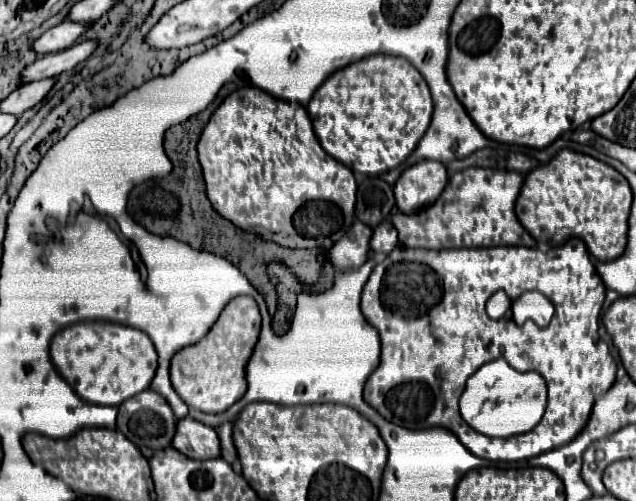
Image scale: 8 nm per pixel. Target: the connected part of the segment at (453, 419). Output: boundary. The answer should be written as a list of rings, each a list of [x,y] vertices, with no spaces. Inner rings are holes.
[[[570,237],[566,243],[562,245],[554,245],[550,247],[550,251],[540,251],[540,249],[528,249],[528,247],[520,246],[497,246],[487,248],[460,248],[460,249],[440,249],[440,251],[434,251],[434,249],[402,249],[402,247],[396,247],[384,261],[380,261],[374,271],[370,273],[368,281],[366,281],[366,287],[362,291],[362,315],[366,317],[366,321],[378,331],[378,335],[382,337],[382,355],[380,355],[380,365],[376,367],[376,371],[368,377],[366,385],[364,385],[364,401],[376,409],[384,419],[400,425],[400,427],[406,427],[406,429],[428,429],[428,427],[444,427],[452,433],[456,433],[456,437],[460,439],[460,443],[476,457],[480,459],[488,459],[488,461],[518,461],[518,459],[528,459],[528,457],[536,457],[540,453],[546,453],[550,449],[556,449],[556,447],[562,447],[566,445],[568,441],[572,441],[572,437],[576,437],[588,417],[590,417],[590,411],[592,411],[592,405],[598,397],[602,397],[614,383],[616,379],[616,361],[612,359],[610,351],[608,351],[608,345],[598,337],[598,321],[600,321],[600,311],[602,311],[602,303],[604,303],[604,295],[606,295],[606,289],[604,289],[604,283],[600,281],[592,261],[590,261],[590,255],[588,255],[588,249],[584,245],[584,241],[580,241],[578,237]],[[496,291],[506,291],[506,294],[511,300],[518,298],[524,291],[540,291],[544,293],[546,297],[550,297],[550,301],[554,303],[556,307],[556,313],[554,313],[554,319],[548,327],[540,329],[532,320],[526,321],[521,327],[518,327],[512,317],[502,317],[502,319],[490,319],[486,315],[486,301],[490,299],[490,295],[494,295]],[[498,357],[504,357],[512,367],[516,367],[518,371],[536,371],[544,377],[546,381],[546,387],[548,387],[548,405],[546,405],[546,413],[540,421],[540,425],[536,425],[536,429],[532,429],[532,433],[524,433],[524,437],[508,437],[508,441],[500,441],[500,439],[492,439],[492,437],[480,437],[480,433],[476,433],[474,429],[468,429],[468,425],[464,425],[464,419],[460,417],[460,411],[458,411],[458,397],[460,393],[464,391],[464,385],[466,385],[466,379],[478,369],[482,367],[484,363],[488,361],[494,361]]]

